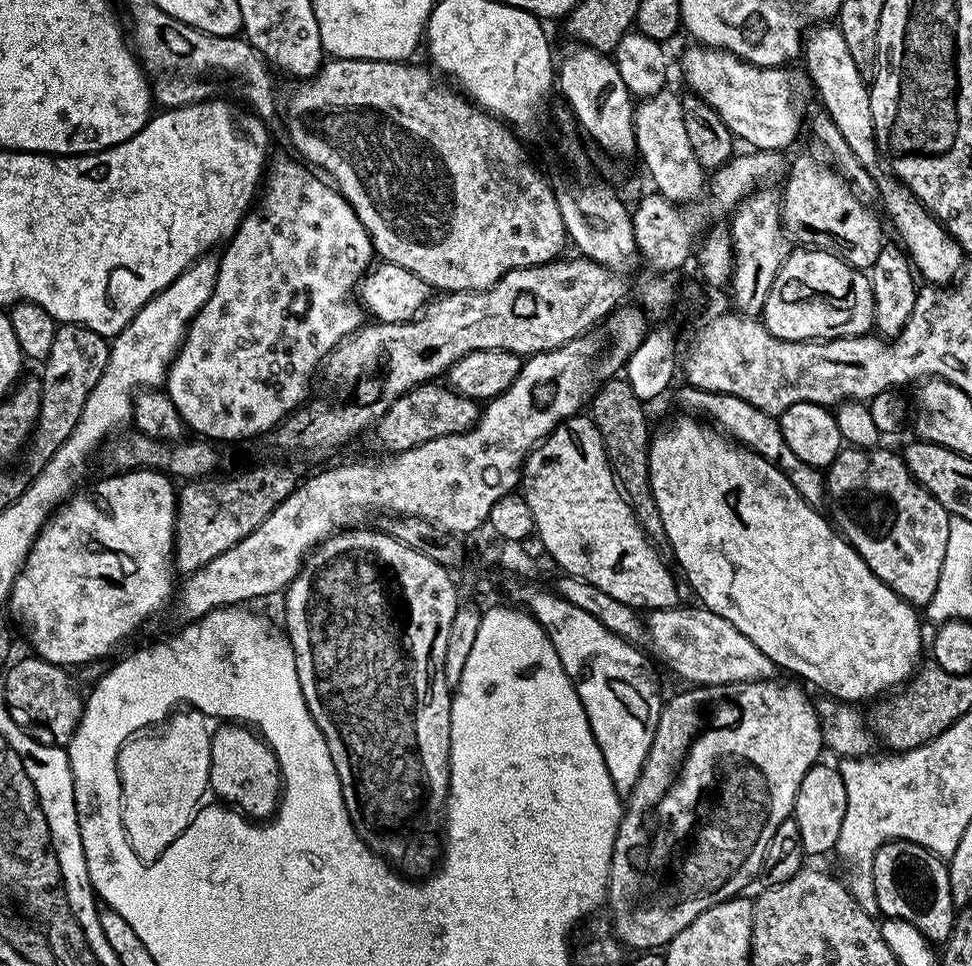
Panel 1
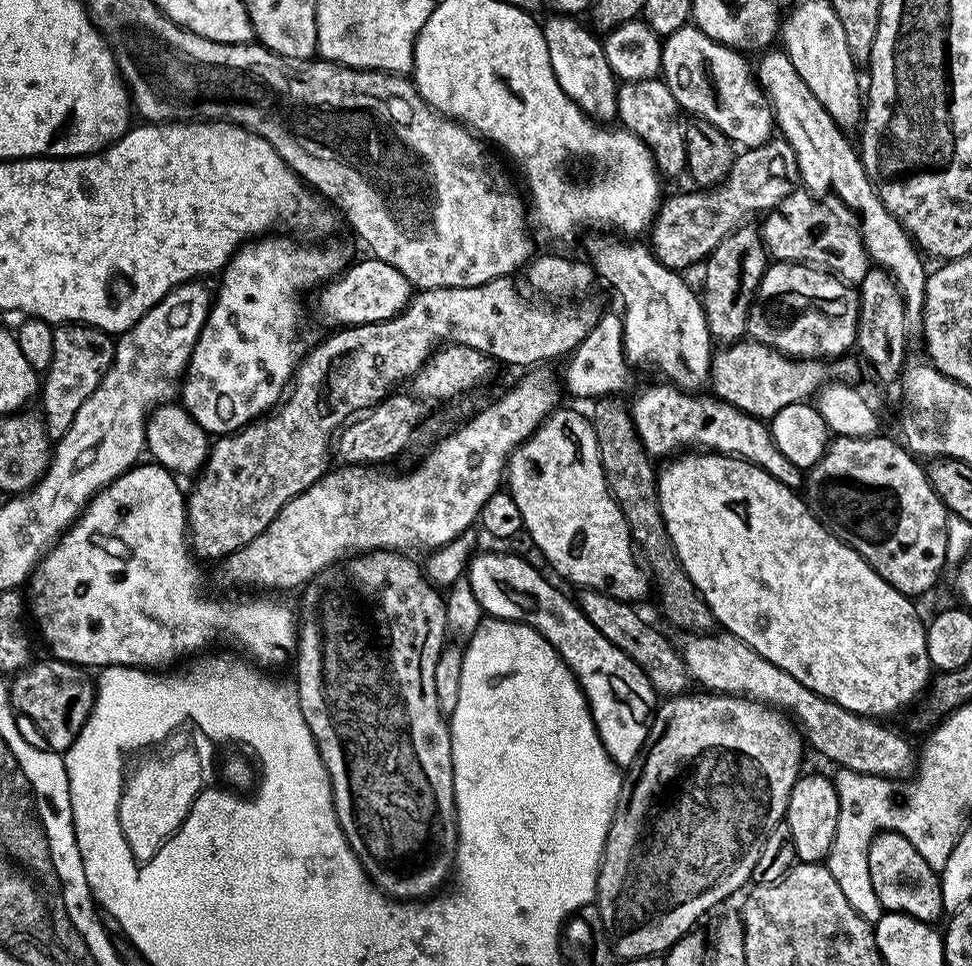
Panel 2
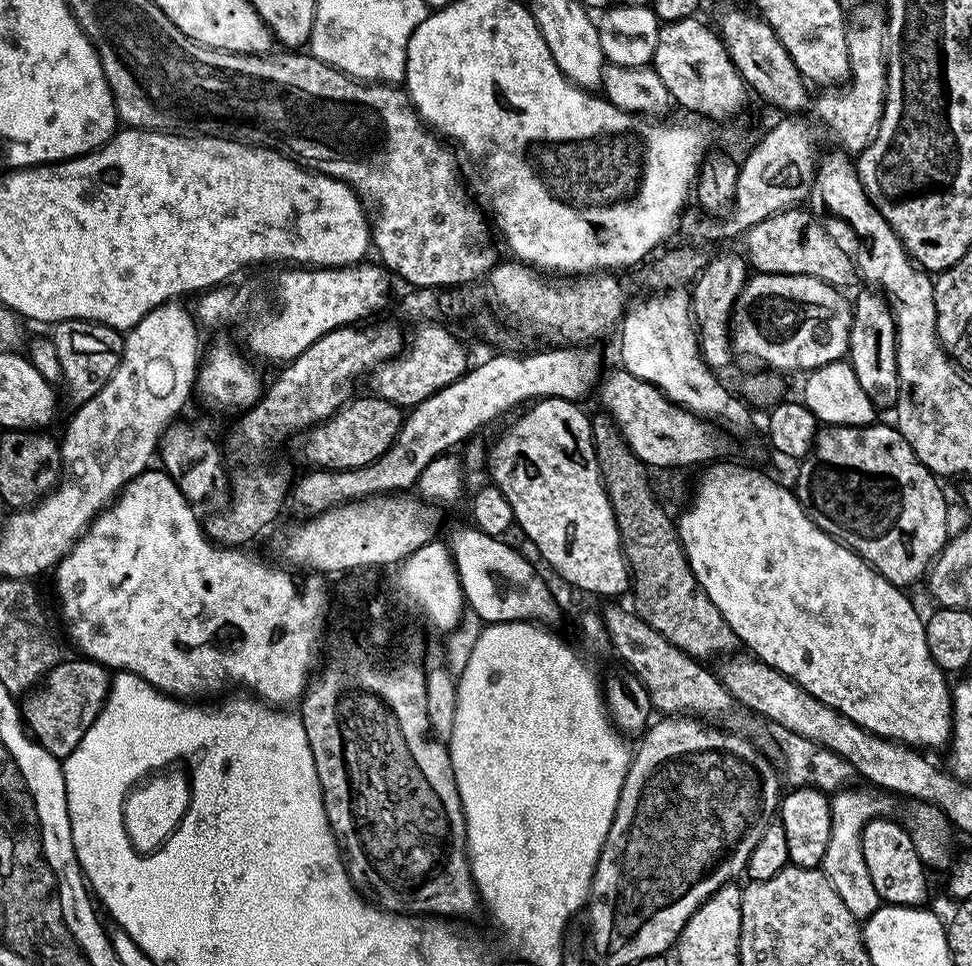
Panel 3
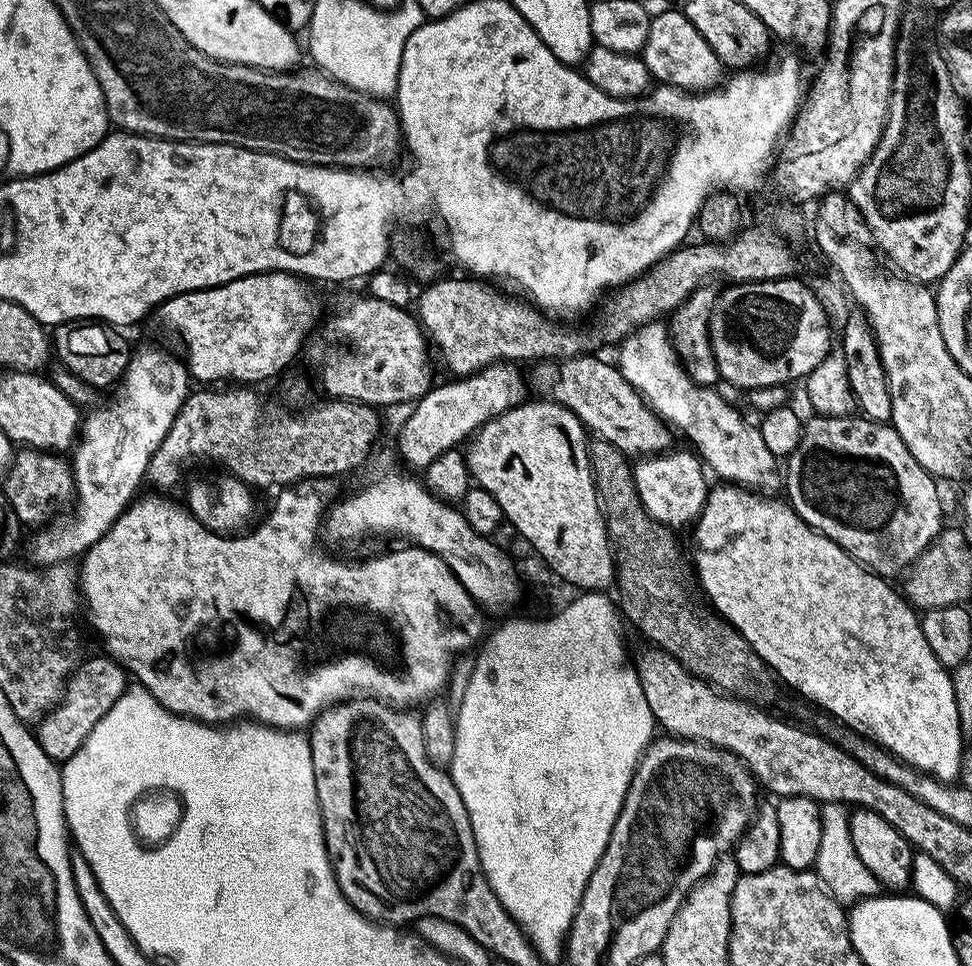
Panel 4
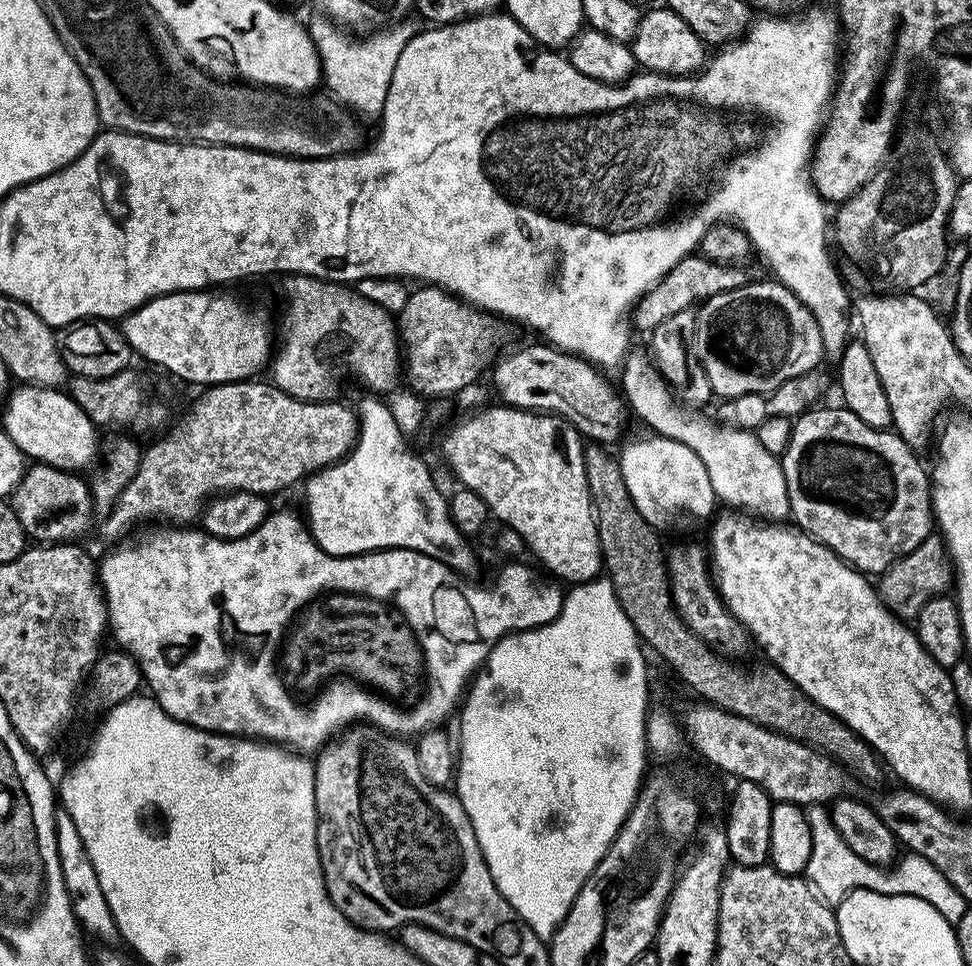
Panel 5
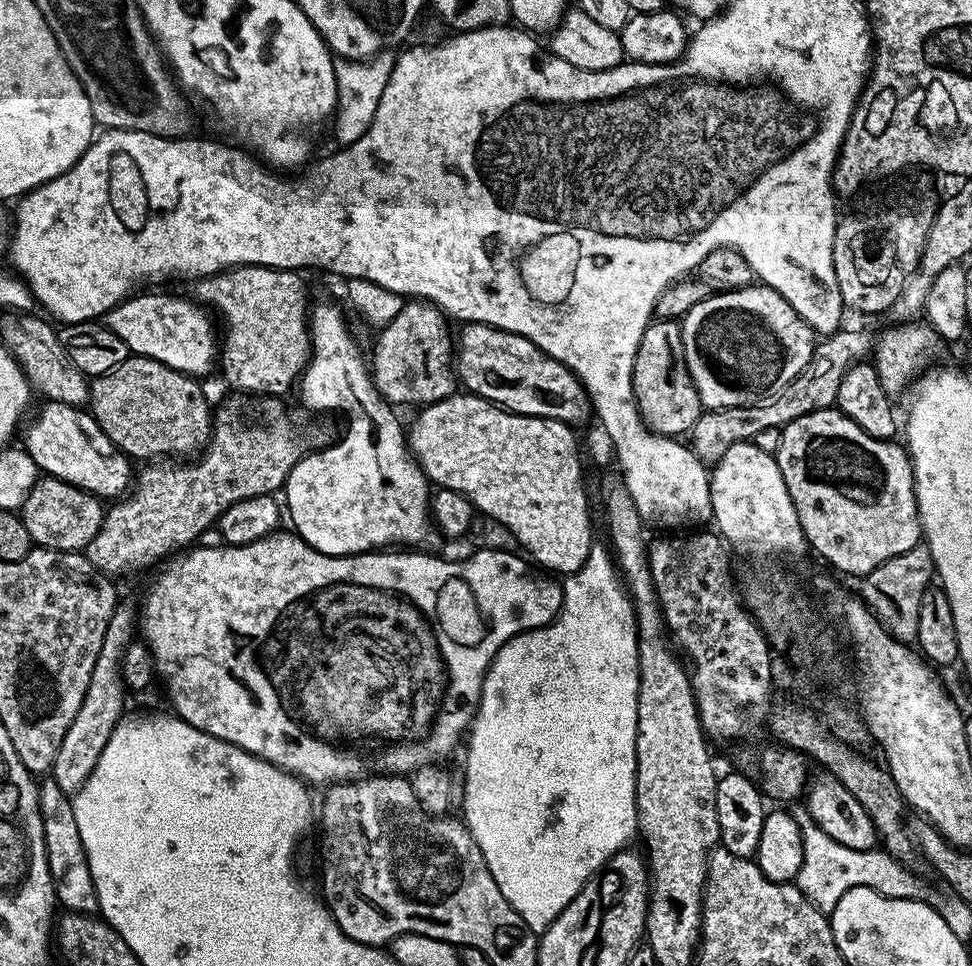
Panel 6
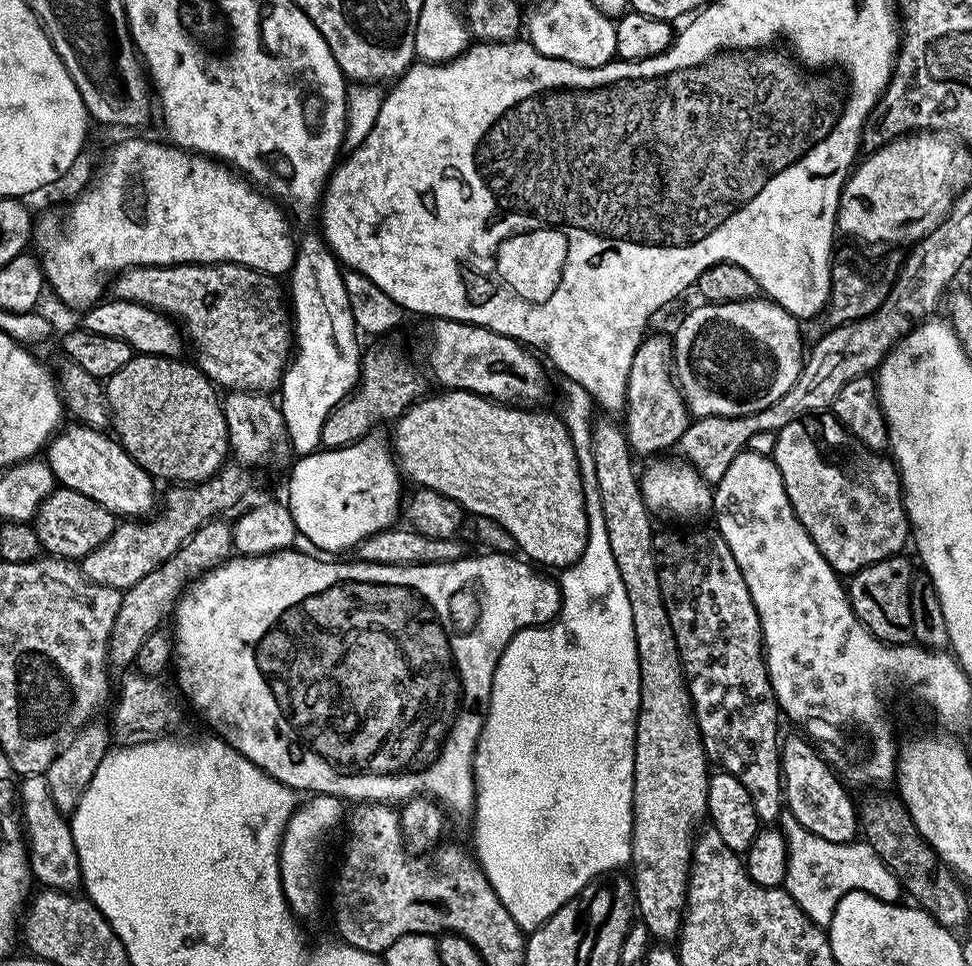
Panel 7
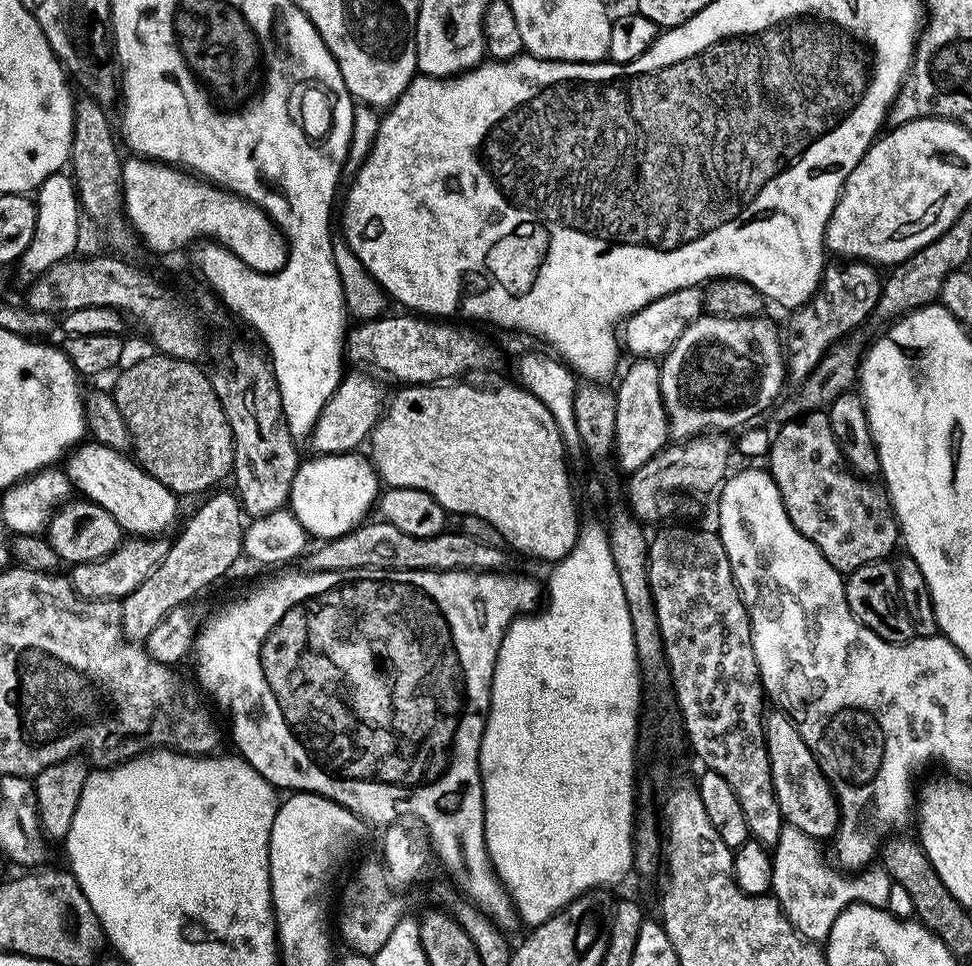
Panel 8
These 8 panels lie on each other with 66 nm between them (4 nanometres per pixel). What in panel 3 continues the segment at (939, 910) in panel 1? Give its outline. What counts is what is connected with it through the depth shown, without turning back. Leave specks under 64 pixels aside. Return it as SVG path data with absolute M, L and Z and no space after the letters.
M877 818L865 826L860 836L862 854L866 862L866 870L870 874L870 882L874 882L874 890L878 890L884 904L902 904L920 906L928 896L929 869L918 858L918 850L912 841L911 831L892 820Z

